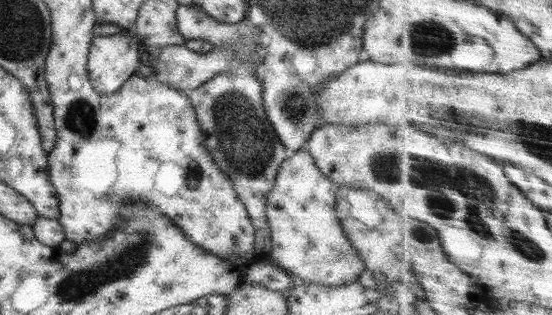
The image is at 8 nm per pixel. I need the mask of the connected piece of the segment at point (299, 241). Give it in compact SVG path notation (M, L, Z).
M304 149L290 152L290 156L280 163L274 185L266 197L266 215L271 231L269 260L274 265L285 269L292 277L308 283L336 287L358 282L360 275L366 270L366 264L360 258L356 248L350 244L338 220L335 205L336 192L339 189L338 184L318 170L312 154Z

